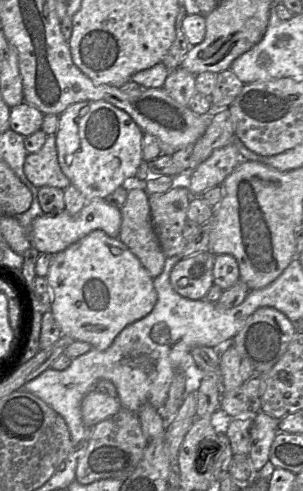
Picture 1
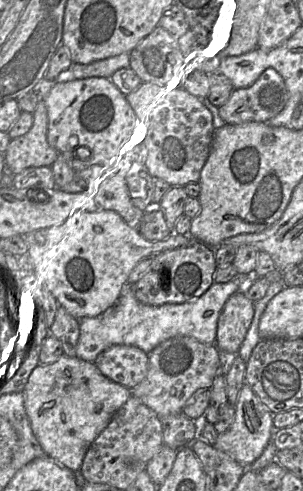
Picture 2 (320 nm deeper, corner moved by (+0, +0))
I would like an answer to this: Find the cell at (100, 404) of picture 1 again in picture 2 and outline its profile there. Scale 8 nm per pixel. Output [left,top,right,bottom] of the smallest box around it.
[22,355,131,472]

